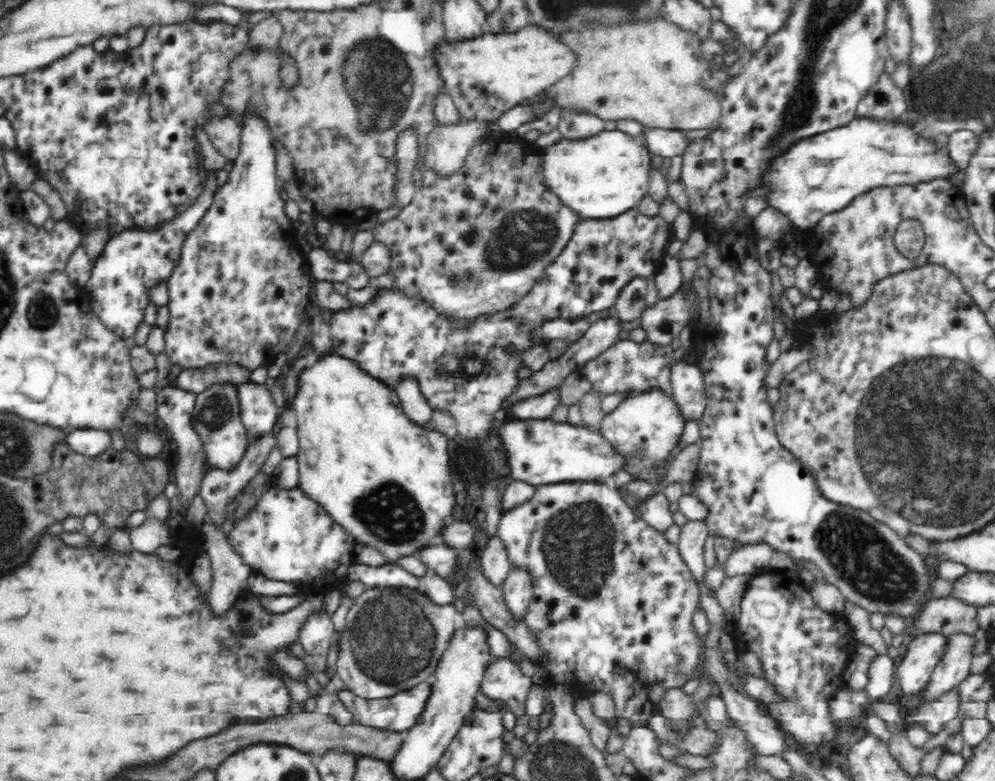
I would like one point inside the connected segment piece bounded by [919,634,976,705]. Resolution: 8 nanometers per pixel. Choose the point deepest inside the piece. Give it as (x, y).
(954, 668)

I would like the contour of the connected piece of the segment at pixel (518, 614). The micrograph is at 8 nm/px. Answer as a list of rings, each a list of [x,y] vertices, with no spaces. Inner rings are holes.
[[[511,568],[501,589],[511,618],[521,620],[525,616],[532,598],[530,575],[519,568]]]

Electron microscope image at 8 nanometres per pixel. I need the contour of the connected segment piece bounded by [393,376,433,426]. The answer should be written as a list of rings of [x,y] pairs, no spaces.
[[[404,376],[394,384],[393,390],[400,398],[404,413],[416,424],[425,426],[432,418],[433,409],[420,391],[419,381]]]

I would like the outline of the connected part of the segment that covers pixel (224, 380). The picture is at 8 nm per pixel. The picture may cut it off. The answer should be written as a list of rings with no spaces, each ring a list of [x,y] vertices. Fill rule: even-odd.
[[[222,364],[222,367],[182,369],[174,380],[170,380],[169,387],[198,395],[212,384],[240,385],[248,382],[250,382],[250,372],[231,364]]]

